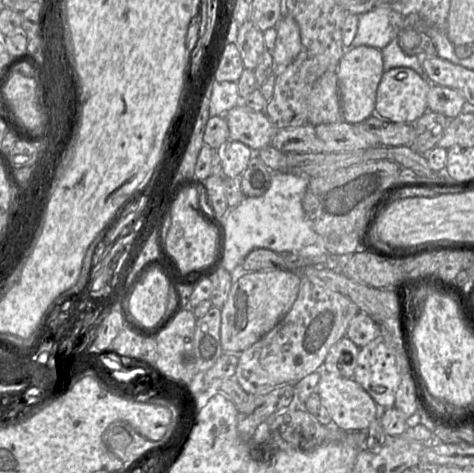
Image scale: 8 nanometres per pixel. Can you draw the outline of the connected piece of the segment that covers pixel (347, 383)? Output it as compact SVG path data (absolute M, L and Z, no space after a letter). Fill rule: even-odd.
M326 372L321 375L316 392L320 396L322 405L328 410L332 424L343 431L366 430L370 423L380 415L380 406L353 378L343 378Z

